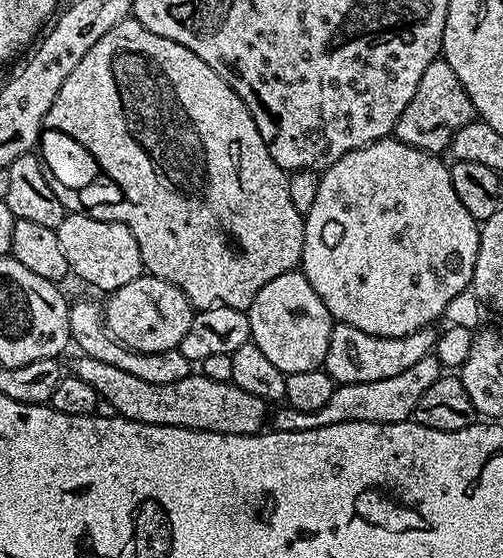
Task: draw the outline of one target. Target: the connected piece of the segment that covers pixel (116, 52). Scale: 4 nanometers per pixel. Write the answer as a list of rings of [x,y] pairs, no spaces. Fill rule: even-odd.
[[[130,16],[124,22],[115,24],[115,28],[111,28],[111,32],[107,32],[107,36],[103,36],[103,40],[99,40],[99,44],[95,44],[95,48],[91,48],[91,52],[87,52],[87,56],[83,56],[79,64],[75,64],[75,72],[71,72],[71,76],[63,80],[63,88],[59,88],[59,96],[55,96],[55,104],[51,104],[51,112],[47,112],[41,128],[46,132],[61,132],[73,138],[75,142],[79,140],[83,144],[83,150],[91,152],[96,169],[107,172],[107,177],[113,180],[113,184],[121,192],[117,206],[97,208],[95,204],[85,204],[83,198],[77,198],[71,187],[63,186],[61,182],[49,182],[66,211],[81,211],[95,220],[118,222],[131,228],[139,244],[142,267],[159,280],[175,284],[175,288],[185,293],[194,311],[207,308],[248,311],[251,300],[259,296],[259,288],[263,288],[263,284],[275,280],[275,276],[283,276],[288,270],[297,270],[300,267],[305,239],[305,219],[291,201],[289,174],[281,170],[279,164],[275,164],[271,152],[267,152],[267,144],[263,144],[263,136],[259,136],[259,128],[255,128],[255,120],[247,104],[243,104],[243,100],[239,100],[227,80],[223,80],[223,76],[215,72],[215,68],[203,64],[203,60],[199,60],[195,52],[183,48],[183,44],[175,44],[175,40],[167,40],[167,36],[159,36],[143,28],[143,24],[139,24],[136,18]]]

